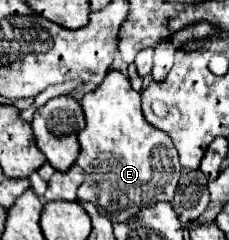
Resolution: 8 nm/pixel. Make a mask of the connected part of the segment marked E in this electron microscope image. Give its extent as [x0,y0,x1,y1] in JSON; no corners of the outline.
[77,71,181,223]

